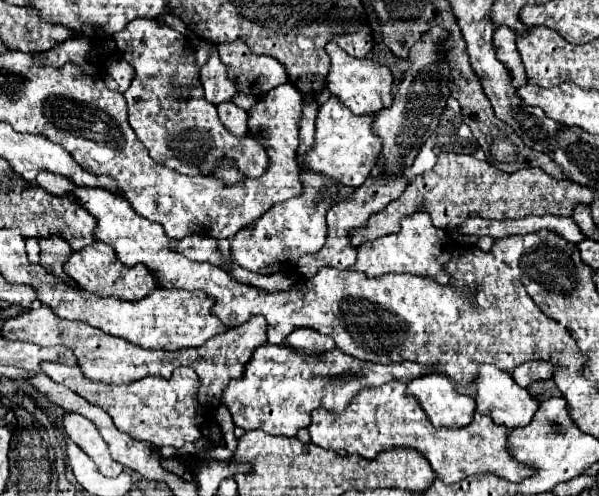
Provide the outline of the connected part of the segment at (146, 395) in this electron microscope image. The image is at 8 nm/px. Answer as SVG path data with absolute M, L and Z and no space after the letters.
M41 362L41 370L53 378L53 382L67 386L89 404L103 408L113 418L117 430L129 434L133 440L145 440L159 448L181 448L185 442L195 442L201 436L199 426L205 420L205 408L195 398L199 378L191 368L177 368L169 380L163 380L161 376L147 376L121 386L93 382L83 376L79 366Z

